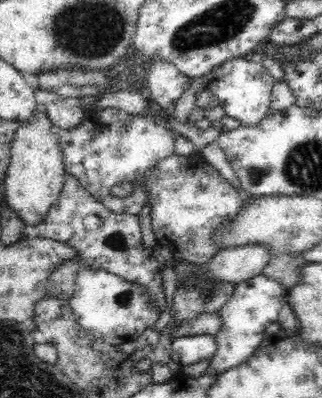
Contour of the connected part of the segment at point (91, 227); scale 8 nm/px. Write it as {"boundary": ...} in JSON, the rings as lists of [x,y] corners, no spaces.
{"boundary":[[[65,173],[65,183],[59,197],[49,209],[41,225],[32,227],[31,234],[39,238],[60,240],[72,245],[80,253],[78,268],[104,268],[117,276],[144,285],[152,299],[159,304],[160,312],[165,307],[165,294],[162,287],[162,272],[165,265],[156,263],[152,251],[144,248],[138,215],[125,212],[111,212],[104,203],[91,197],[91,194],[76,178]]]}

